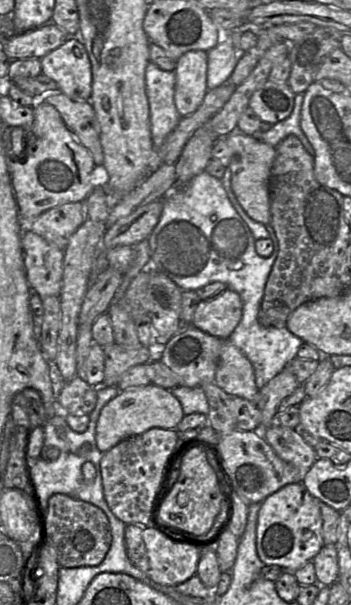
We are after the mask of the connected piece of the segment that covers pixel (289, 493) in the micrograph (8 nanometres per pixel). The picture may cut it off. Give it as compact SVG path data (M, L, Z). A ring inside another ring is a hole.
M302 482L291 483L265 498L258 512L256 525L257 555L264 565L277 565L294 572L319 553L324 546L322 517L318 502Z

